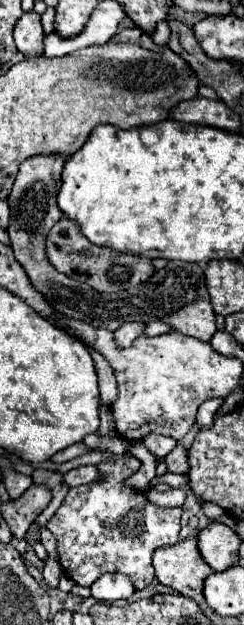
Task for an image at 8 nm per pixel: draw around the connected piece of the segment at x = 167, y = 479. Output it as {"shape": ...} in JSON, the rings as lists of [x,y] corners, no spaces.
{"shape":[[[167,472],[167,474],[163,474],[163,476],[155,476],[155,478],[149,482],[149,486],[157,486],[157,484],[169,484],[171,488],[179,488],[181,484],[185,484],[185,476],[177,476],[177,474]]]}

